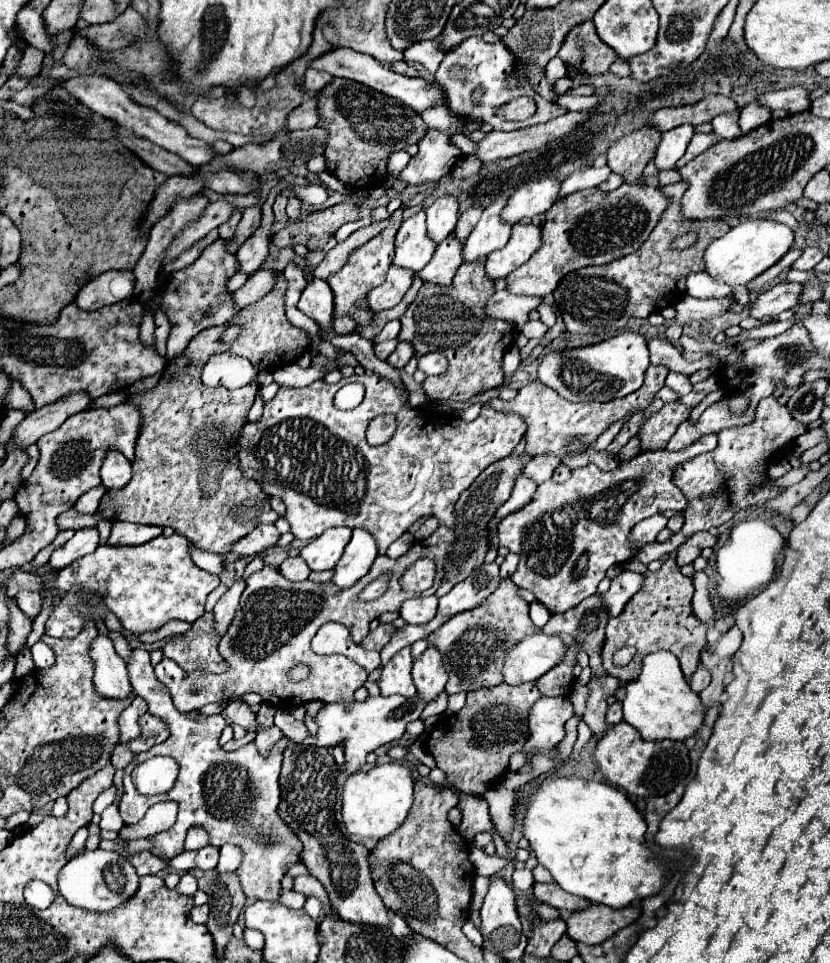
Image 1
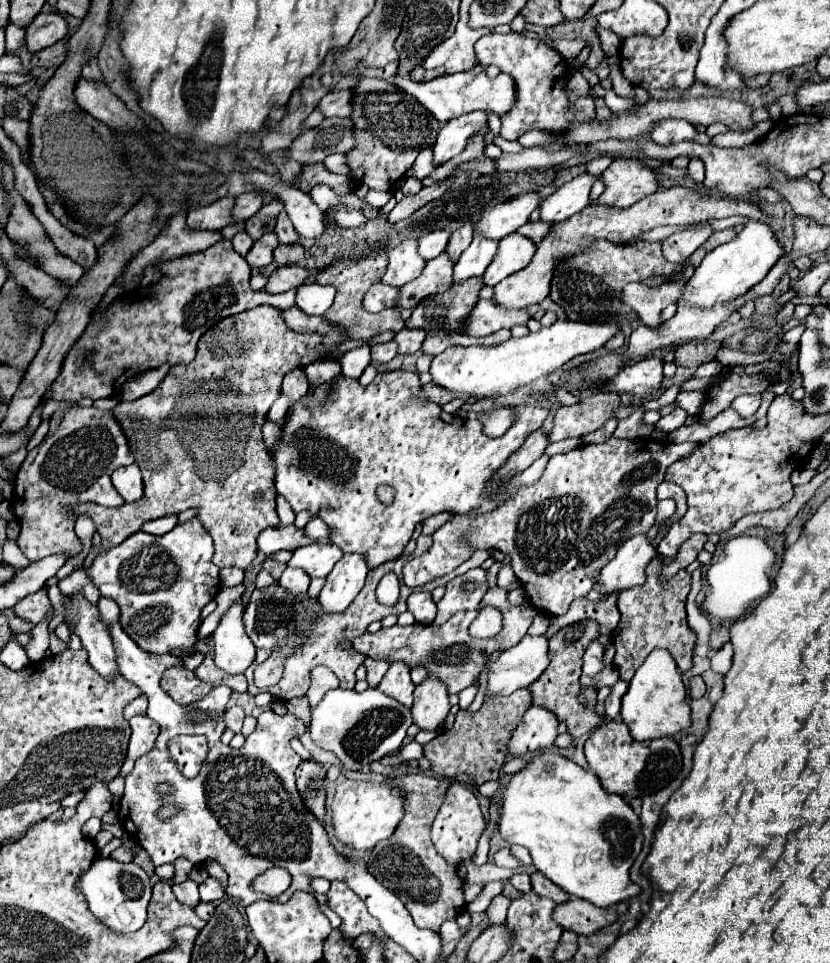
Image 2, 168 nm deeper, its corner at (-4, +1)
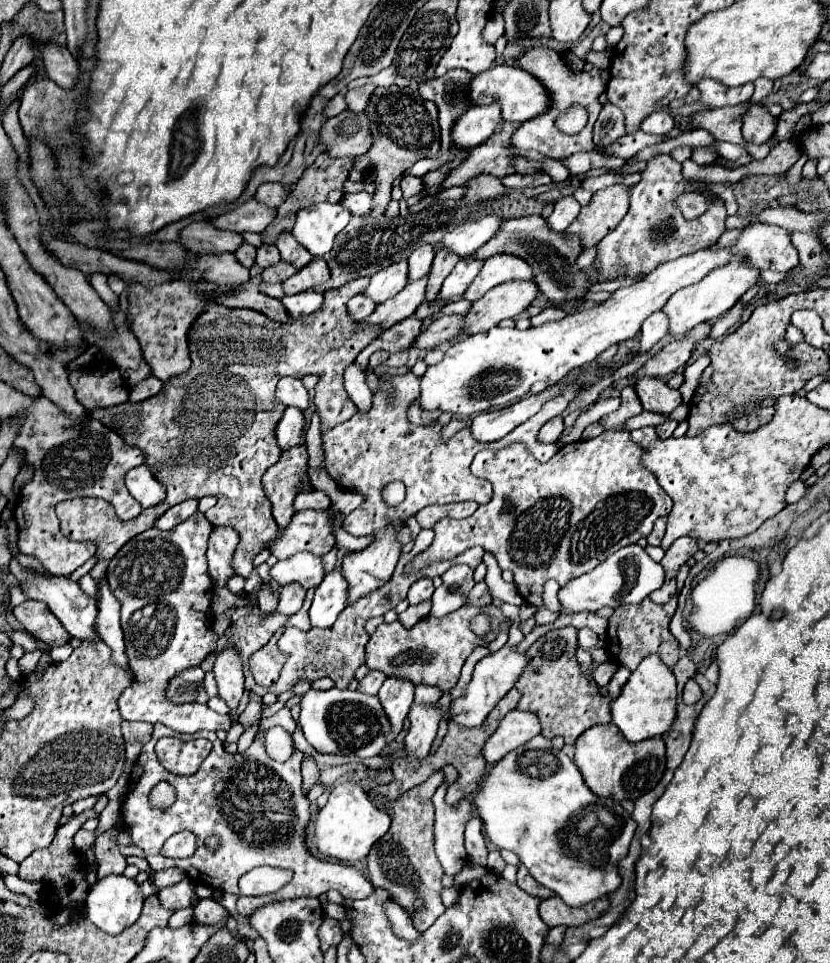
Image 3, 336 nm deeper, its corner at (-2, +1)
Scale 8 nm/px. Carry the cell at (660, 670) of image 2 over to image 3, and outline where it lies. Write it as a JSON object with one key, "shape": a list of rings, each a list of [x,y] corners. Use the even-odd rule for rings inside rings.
{"shape":[[[648,655],[642,659],[638,669],[630,675],[618,699],[612,701],[612,721],[624,733],[630,743],[638,743],[642,739],[660,737],[668,727],[672,727],[676,719],[676,677],[664,665],[658,655]]]}

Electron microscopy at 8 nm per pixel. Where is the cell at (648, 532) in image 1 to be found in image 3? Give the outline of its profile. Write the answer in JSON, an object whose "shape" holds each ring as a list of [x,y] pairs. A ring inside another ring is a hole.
{"shape":[[[626,545],[614,555],[610,555],[604,563],[600,563],[590,573],[584,573],[572,579],[566,587],[560,589],[558,599],[564,607],[562,613],[578,613],[578,611],[598,611],[600,607],[618,607],[626,603],[640,603],[652,591],[656,591],[664,583],[664,569],[660,563],[650,559],[650,555],[640,545]]]}

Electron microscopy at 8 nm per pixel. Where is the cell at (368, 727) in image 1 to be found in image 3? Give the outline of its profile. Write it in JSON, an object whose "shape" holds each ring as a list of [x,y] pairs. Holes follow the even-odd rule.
{"shape":[[[336,687],[330,691],[310,689],[302,695],[300,707],[298,723],[302,725],[304,737],[320,753],[340,753],[368,759],[382,755],[388,747],[386,735],[390,733],[390,723],[376,695],[364,695],[357,690],[340,690]]]}

